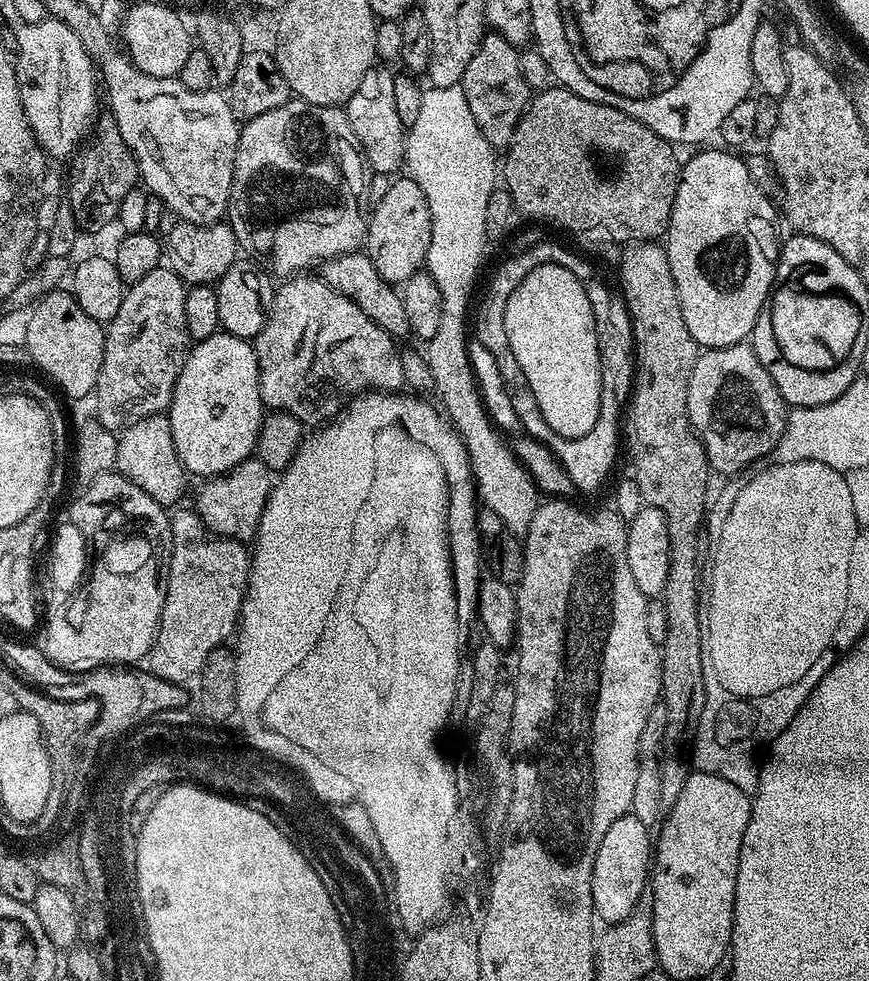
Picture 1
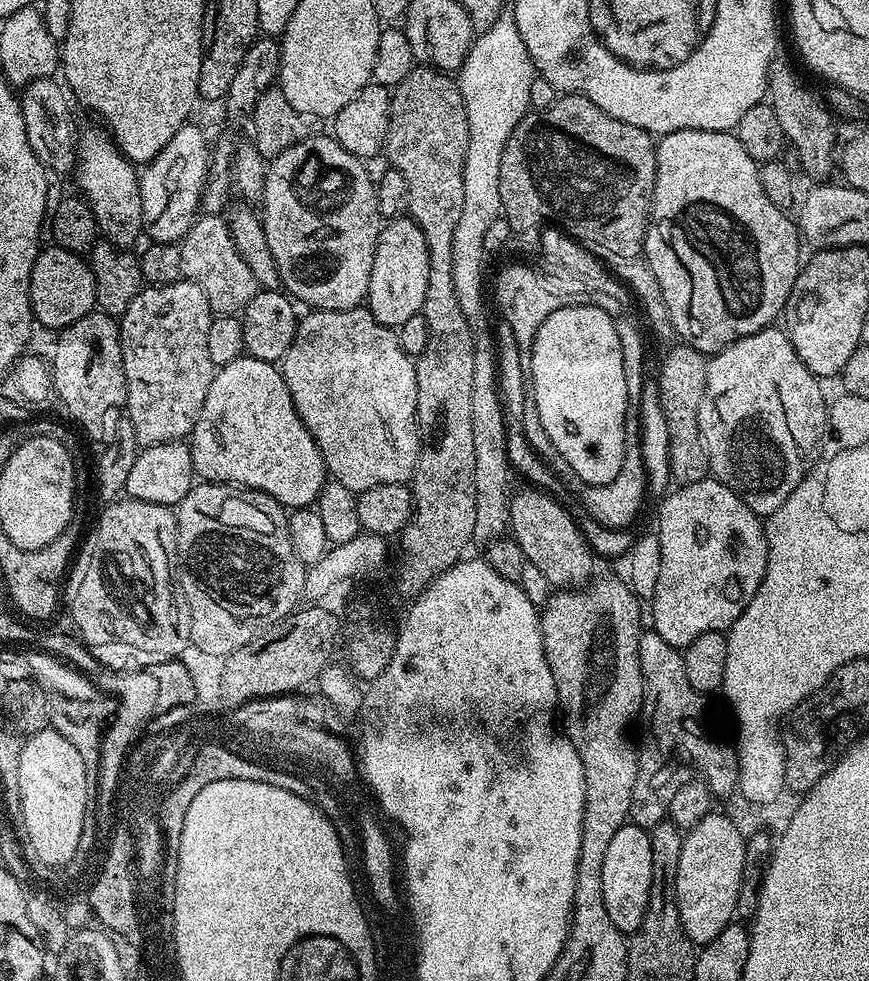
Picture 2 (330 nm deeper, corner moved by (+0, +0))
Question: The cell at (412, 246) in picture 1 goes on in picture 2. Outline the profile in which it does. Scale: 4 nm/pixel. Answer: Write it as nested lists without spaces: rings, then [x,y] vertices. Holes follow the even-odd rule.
[[[407,215],[389,219],[378,234],[378,246],[374,250],[374,266],[370,266],[370,286],[366,297],[366,307],[378,322],[387,328],[398,330],[402,322],[421,315],[426,298],[426,281],[430,278],[430,262],[426,250],[426,238],[422,230]]]

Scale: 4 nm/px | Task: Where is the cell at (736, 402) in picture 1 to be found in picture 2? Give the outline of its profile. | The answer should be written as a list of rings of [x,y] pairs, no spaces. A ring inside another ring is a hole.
[[[769,326],[763,328],[761,332],[743,336],[741,340],[727,344],[722,351],[715,353],[709,359],[706,370],[706,394],[702,398],[702,406],[698,410],[698,426],[706,446],[711,475],[726,486],[730,486],[730,490],[734,490],[734,494],[738,494],[742,498],[742,502],[746,502],[746,506],[750,506],[750,510],[754,510],[756,515],[761,518],[772,516],[778,510],[778,506],[782,506],[786,502],[786,498],[790,498],[790,494],[796,489],[798,482],[802,482],[804,475],[812,471],[816,461],[820,459],[821,444],[826,436],[824,428],[829,427],[830,404],[827,399],[824,401],[824,392],[820,389],[821,381],[804,365],[802,358],[798,358],[792,345],[791,335],[785,329],[783,332],[782,329],[776,327]]]

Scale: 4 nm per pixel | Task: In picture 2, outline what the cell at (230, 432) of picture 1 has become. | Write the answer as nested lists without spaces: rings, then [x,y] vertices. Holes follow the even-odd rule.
[[[247,354],[216,369],[206,402],[202,402],[202,410],[192,427],[190,447],[192,467],[201,481],[235,484],[251,488],[253,492],[264,492],[288,510],[313,507],[329,479],[324,456],[306,430],[302,418],[298,418],[298,410],[294,410],[290,390],[286,390],[279,367],[271,360],[259,360]]]

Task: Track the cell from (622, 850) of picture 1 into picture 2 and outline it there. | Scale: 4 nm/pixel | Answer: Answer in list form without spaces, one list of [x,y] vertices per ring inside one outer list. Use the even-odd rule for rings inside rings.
[[[636,822],[622,825],[610,841],[602,862],[602,902],[606,902],[606,914],[610,914],[610,922],[614,922],[620,932],[631,934],[642,926],[650,902],[650,874],[653,870],[649,829]]]

